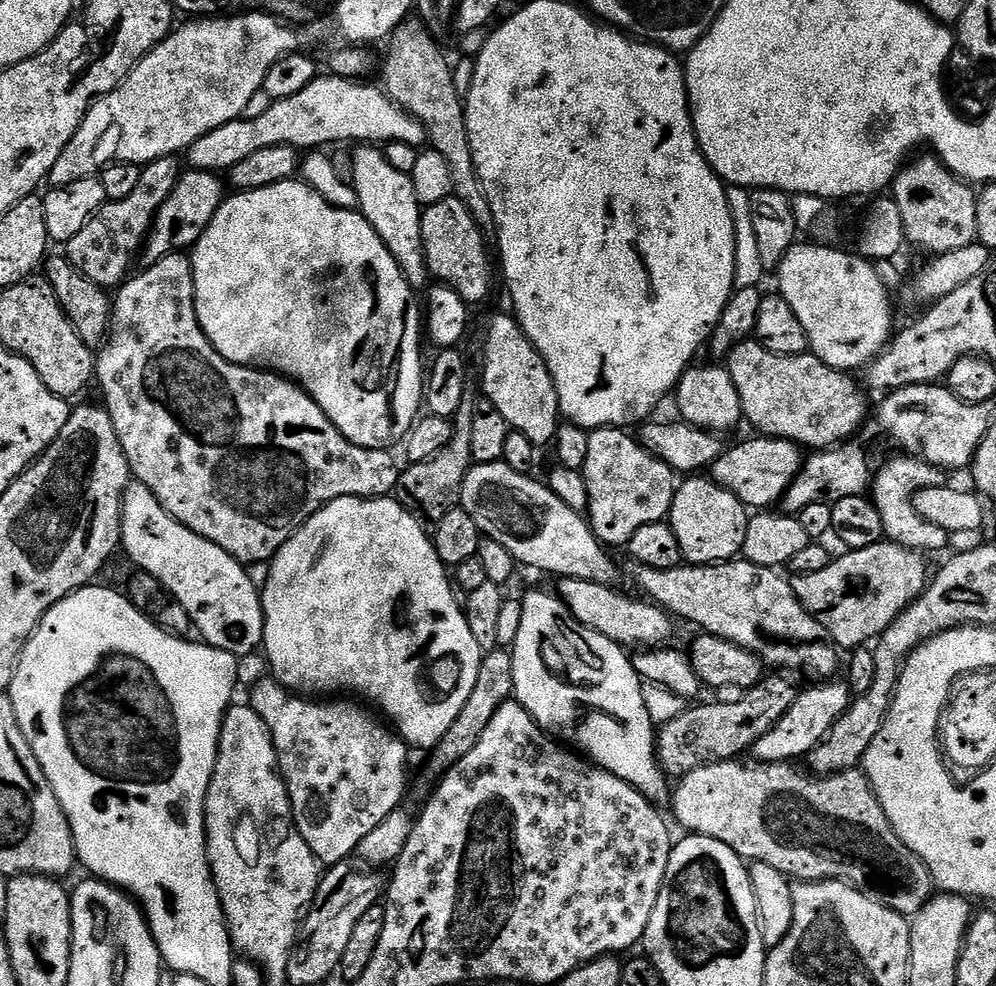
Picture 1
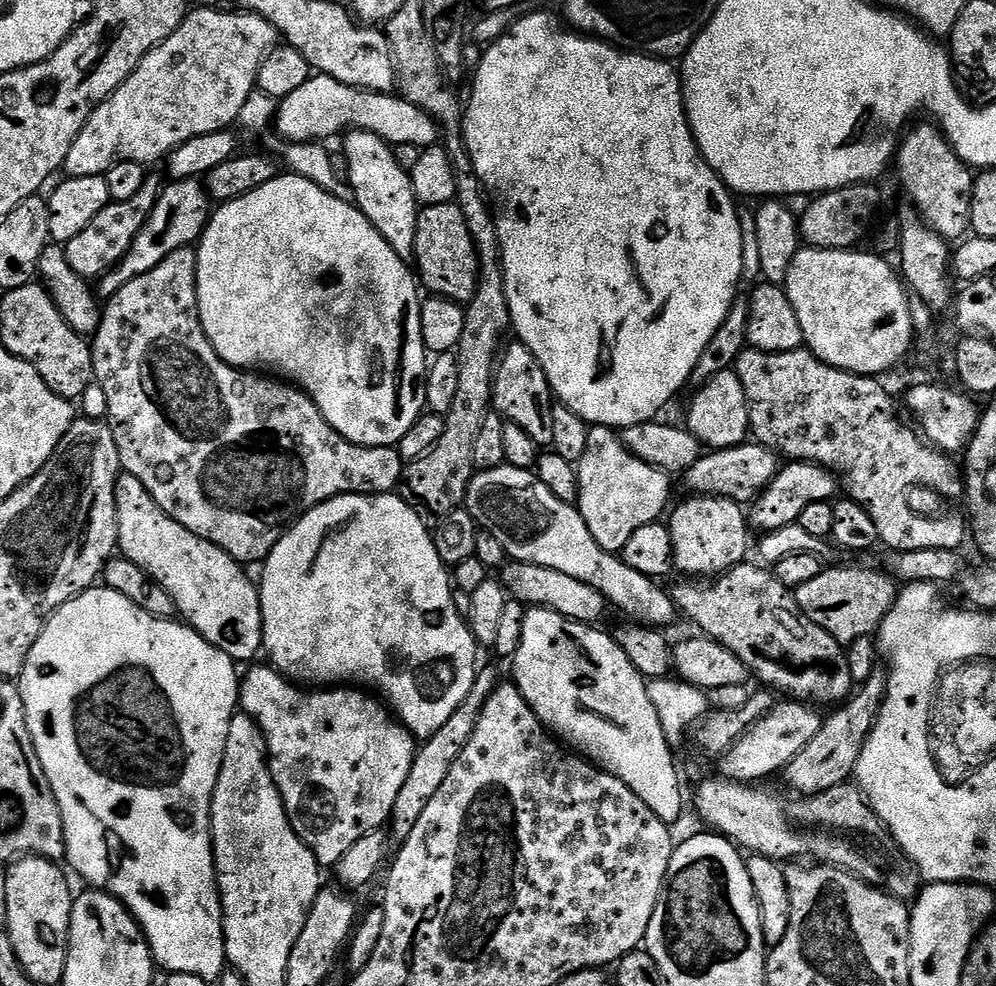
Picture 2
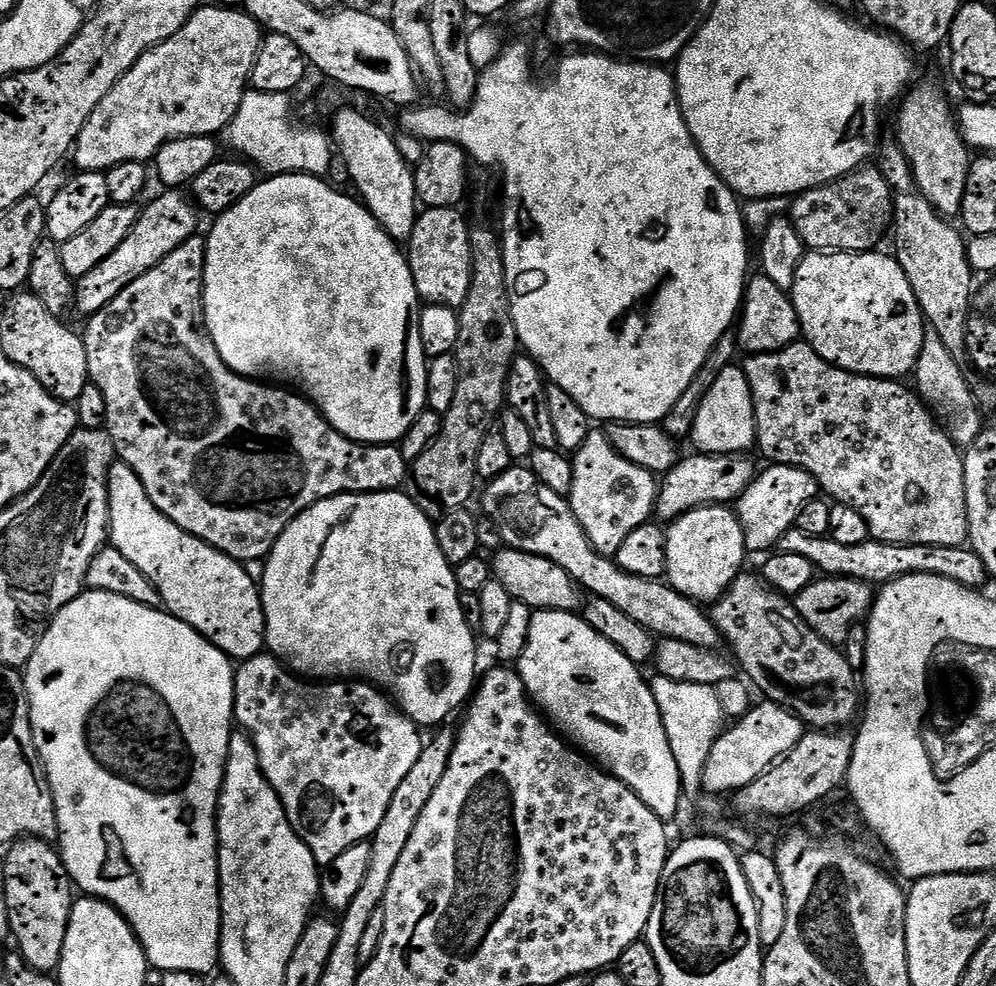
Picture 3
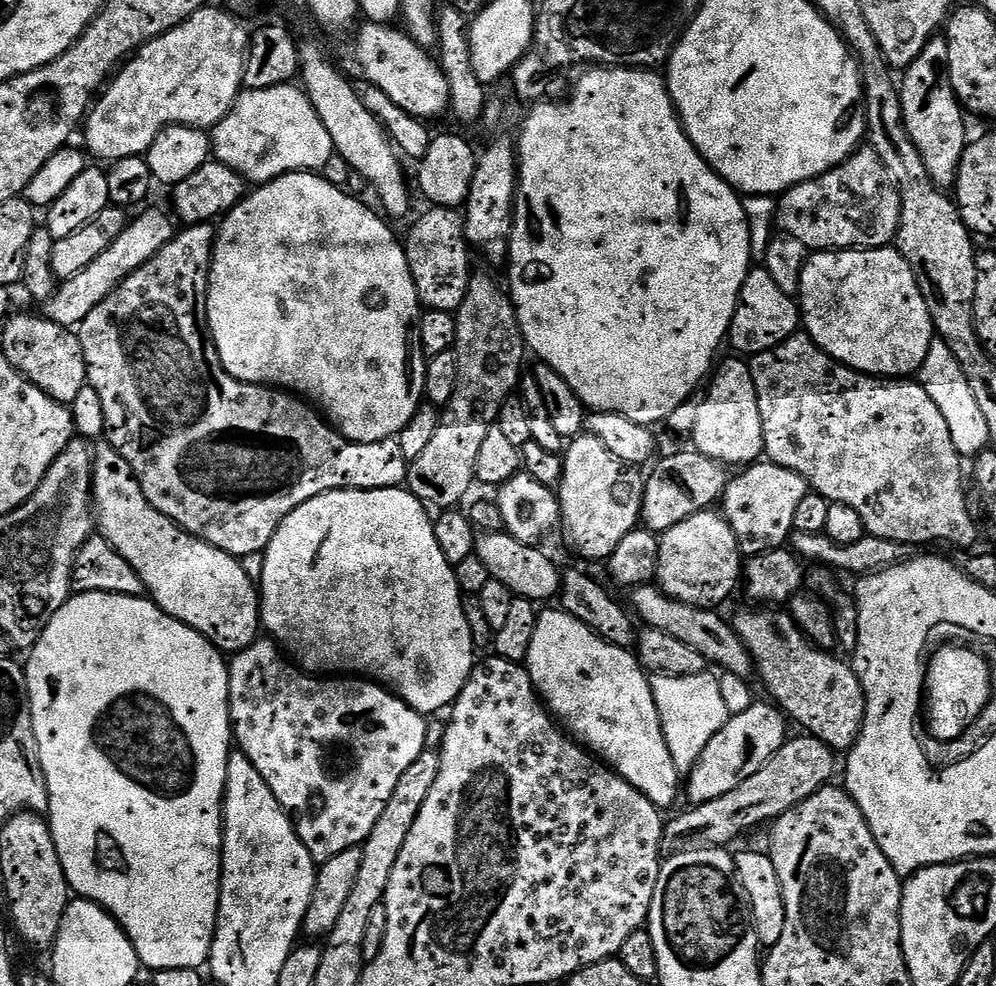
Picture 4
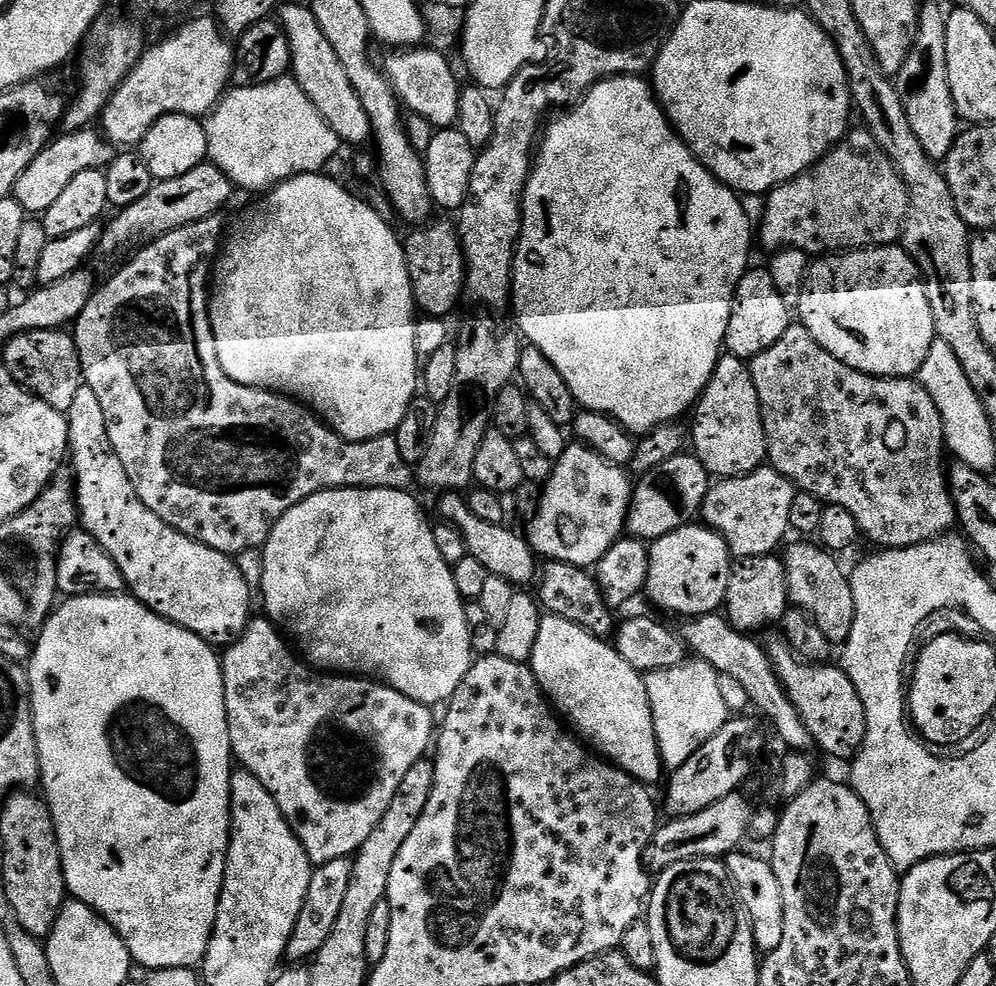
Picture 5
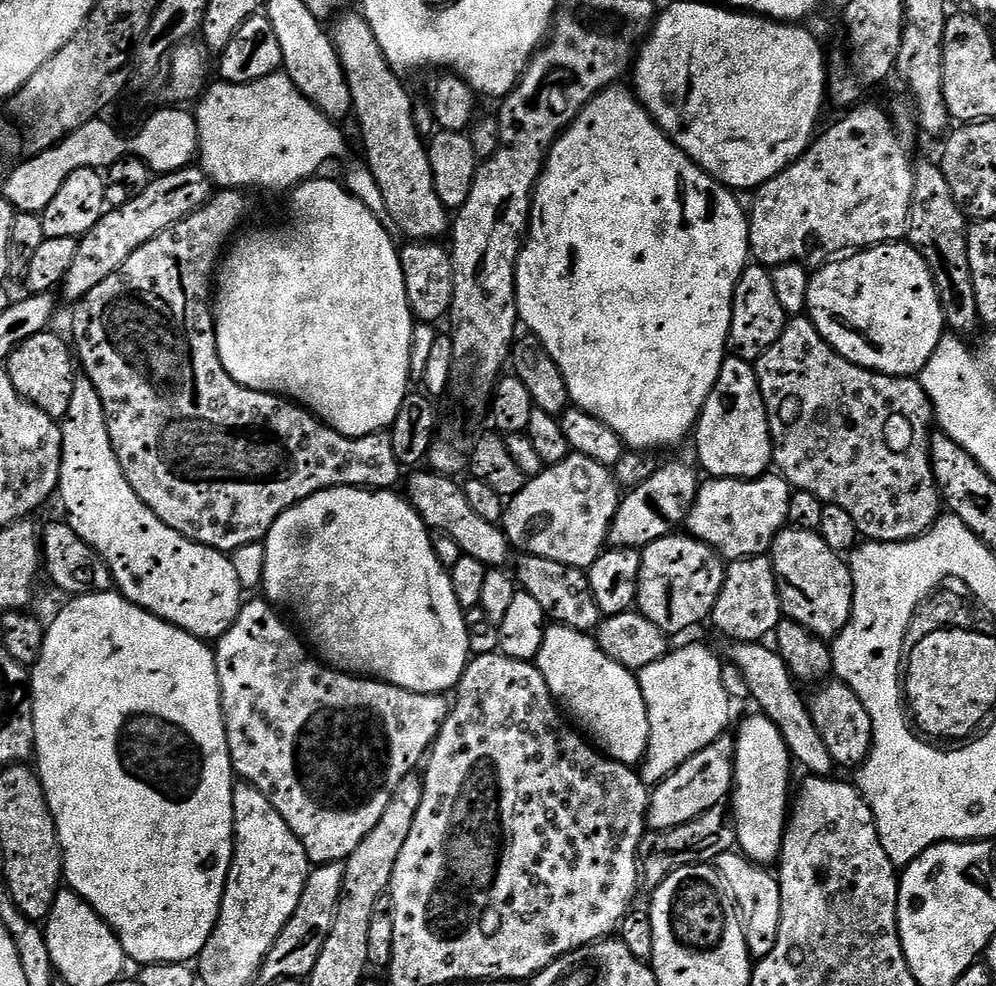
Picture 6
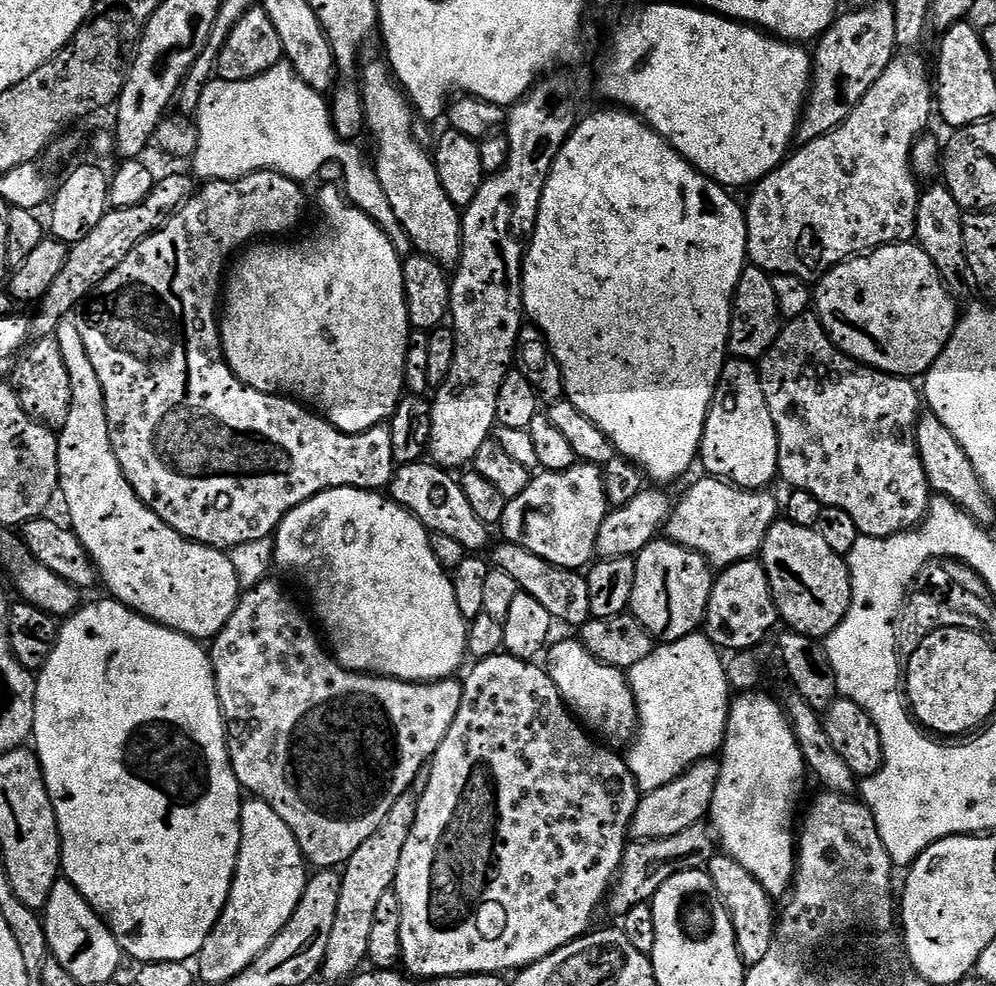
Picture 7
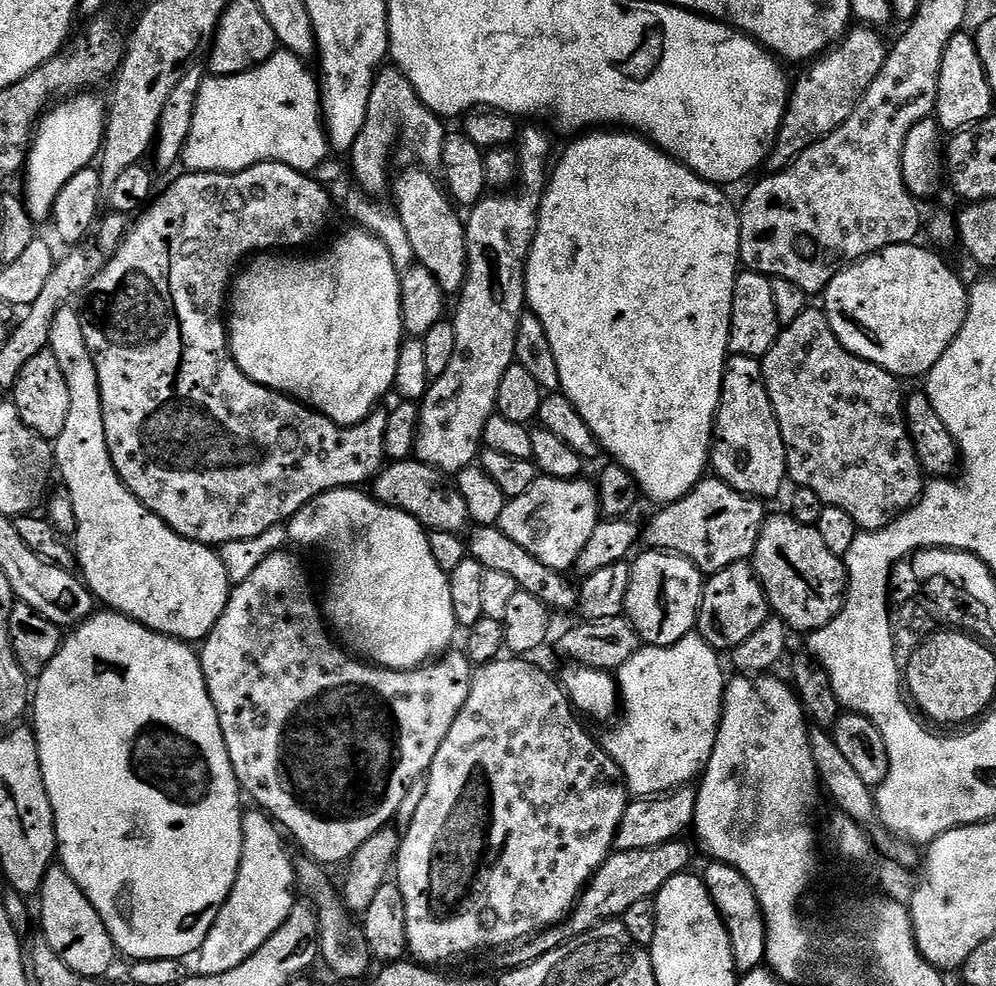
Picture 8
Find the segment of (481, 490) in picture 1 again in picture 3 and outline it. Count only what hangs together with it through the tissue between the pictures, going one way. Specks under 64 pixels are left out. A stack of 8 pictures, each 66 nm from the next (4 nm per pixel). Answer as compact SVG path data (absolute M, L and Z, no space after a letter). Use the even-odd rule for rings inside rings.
M514 466L506 474L494 478L485 488L488 489L484 492L483 515L494 522L501 541L507 547L526 554L538 554L542 558L550 558L550 562L558 562L558 566L562 566L562 570L566 570L566 574L570 574L585 593L598 598L606 598L606 602L618 606L622 614L634 618L638 626L646 626L646 630L650 630L657 638L690 642L690 646L702 646L713 650L721 647L719 644L722 644L722 637L718 626L697 601L687 600L663 579L651 580L650 578L638 578L634 574L626 574L626 570L618 567L615 559L598 554L586 538L578 518L574 518L571 503L565 497L554 494L554 490L546 490L546 486L542 486L536 475L527 467Z

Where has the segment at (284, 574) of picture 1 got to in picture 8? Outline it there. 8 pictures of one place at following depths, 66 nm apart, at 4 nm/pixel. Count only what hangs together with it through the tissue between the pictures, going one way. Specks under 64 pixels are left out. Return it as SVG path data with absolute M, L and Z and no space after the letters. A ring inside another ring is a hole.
M336 488L333 492L323 492L318 498L314 498L302 510L298 510L291 520L287 521L288 539L300 548L321 548L328 559L328 589L322 596L322 612L330 625L331 631L338 637L339 643L349 653L371 662L382 668L419 668L449 651L453 647L452 639L458 633L458 625L454 618L454 602L450 602L450 586L448 585L448 573L442 571L438 562L434 562L434 554L430 554L430 542L428 532L424 525L417 522L413 516L406 514L397 508L391 508L385 504L379 504L367 491L356 488Z

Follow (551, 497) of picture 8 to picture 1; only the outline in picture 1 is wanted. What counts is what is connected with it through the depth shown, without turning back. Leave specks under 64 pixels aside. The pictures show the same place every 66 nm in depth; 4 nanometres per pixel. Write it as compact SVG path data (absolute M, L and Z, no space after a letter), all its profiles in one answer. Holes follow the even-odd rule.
M620 426L593 428L588 432L590 447L586 453L586 466L582 469L588 491L586 519L592 526L593 534L605 546L627 546L630 538L634 538L634 533L641 526L661 523L671 513L674 494L678 487L677 473L673 472L670 466L666 466L666 462L654 458L654 454L647 452L635 435L627 436L624 432L627 431Z

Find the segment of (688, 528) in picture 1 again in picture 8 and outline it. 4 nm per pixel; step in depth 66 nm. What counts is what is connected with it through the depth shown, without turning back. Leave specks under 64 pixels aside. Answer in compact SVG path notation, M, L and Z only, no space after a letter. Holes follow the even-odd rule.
M644 550L644 553L638 556L631 561L630 590L626 593L624 615L628 617L645 645L653 648L674 646L682 638L693 635L704 593L705 573L699 572L692 560L678 556L675 552Z

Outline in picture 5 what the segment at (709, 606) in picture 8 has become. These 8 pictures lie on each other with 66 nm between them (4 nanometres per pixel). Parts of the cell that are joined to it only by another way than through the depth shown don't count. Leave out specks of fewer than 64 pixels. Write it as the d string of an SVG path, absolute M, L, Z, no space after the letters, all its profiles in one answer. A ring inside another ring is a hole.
M779 555L751 556L733 567L723 607L733 628L745 634L756 634L759 628L779 625L789 606L788 572Z

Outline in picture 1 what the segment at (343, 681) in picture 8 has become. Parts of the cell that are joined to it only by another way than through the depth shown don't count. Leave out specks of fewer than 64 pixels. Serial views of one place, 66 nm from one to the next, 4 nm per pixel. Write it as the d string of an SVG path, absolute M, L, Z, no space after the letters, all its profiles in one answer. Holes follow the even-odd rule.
M275 678L258 681L250 688L250 694L252 694L250 707L256 711L258 718L262 718L262 722L266 722L266 726L272 735L274 750L276 751L276 767L280 769L280 776L290 794L290 806L294 814L294 822L298 826L298 834L302 834L302 838L306 838L306 846L310 846L310 850L321 865L331 866L345 863L355 853L357 846L362 842L362 838L366 838L366 834L370 834L370 830L374 830L374 826L378 826L378 822L382 822L382 818L386 818L386 814L390 814L395 808L401 807L403 800L400 799L403 798L404 787L408 784L408 772L404 767L408 764L409 745L405 744L391 727L388 727L389 729L383 728L370 713L363 712L356 704L347 704L344 701L347 699L344 698L305 698L303 695L279 684Z

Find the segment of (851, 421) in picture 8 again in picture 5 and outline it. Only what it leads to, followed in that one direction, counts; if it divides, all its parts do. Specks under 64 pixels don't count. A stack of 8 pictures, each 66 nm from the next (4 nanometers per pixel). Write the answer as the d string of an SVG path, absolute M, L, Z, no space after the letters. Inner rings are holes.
M799 322L792 323L786 330L786 334L782 334L782 338L778 338L778 342L774 342L774 346L770 346L770 350L762 350L762 354L755 356L750 361L750 367L754 390L758 390L760 399L764 433L768 439L767 463L775 468L778 474L785 476L791 484L796 485L799 491L814 494L814 498L818 498L825 505L833 504L842 506L842 510L850 510L850 514L854 514L854 522L858 522L861 533L867 539L869 536L881 549L918 546L927 540L935 540L957 527L956 507L948 489L948 473L946 463L944 464L946 445L942 418L938 414L938 406L934 402L934 398L930 398L928 391L919 382L912 378L871 376L854 370L850 366L846 366L846 362L834 358L834 354L830 354L825 348L818 346L818 342L814 342L814 334L810 334L810 330L806 330L806 326Z

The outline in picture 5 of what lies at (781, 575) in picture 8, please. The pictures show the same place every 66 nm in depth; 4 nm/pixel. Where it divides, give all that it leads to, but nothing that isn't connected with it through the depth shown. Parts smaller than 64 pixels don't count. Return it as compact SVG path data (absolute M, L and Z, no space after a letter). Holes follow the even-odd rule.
M800 542L804 544L787 545L788 553L783 553L784 568L788 572L788 598L795 607L800 608L826 634L833 646L842 646L850 638L850 630L856 617L856 603L852 593L852 581L849 573L839 564L837 557L827 548L816 542Z

